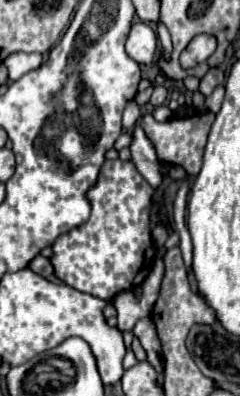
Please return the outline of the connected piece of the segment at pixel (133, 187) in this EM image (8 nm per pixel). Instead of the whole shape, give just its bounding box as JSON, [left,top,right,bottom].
[50,161,156,299]

